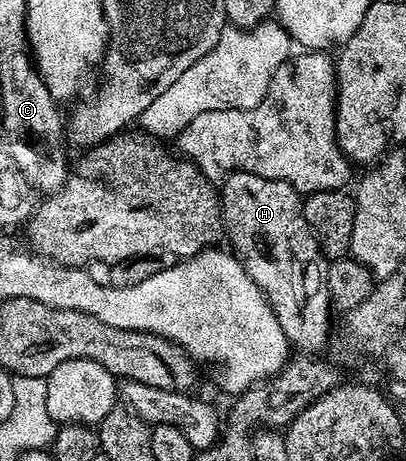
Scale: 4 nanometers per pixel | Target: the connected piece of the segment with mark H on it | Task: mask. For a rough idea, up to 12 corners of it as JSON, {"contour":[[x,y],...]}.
{"contour":[[233,172],[223,226],[288,341],[326,349],[333,305],[304,197]]}

